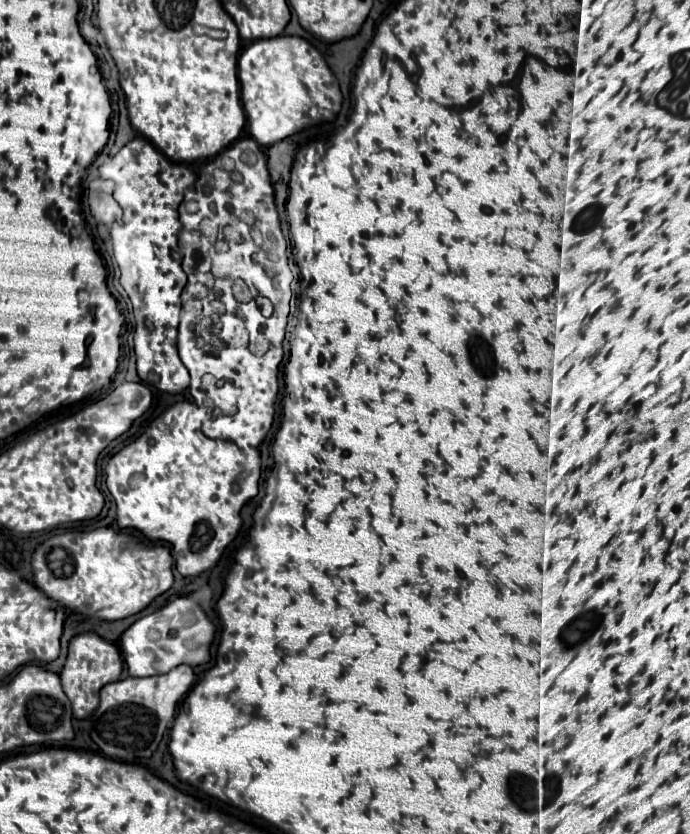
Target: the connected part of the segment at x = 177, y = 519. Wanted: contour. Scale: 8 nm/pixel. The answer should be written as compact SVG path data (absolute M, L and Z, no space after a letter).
M178 401L168 407L150 427L130 445L120 449L106 463L106 485L118 507L118 525L122 529L138 529L148 539L166 541L176 559L176 569L184 577L196 577L202 571L214 567L226 549L226 545L236 537L242 519L242 505L258 493L260 479L260 453L254 447L238 447L228 439L208 439L202 431L206 412L190 401Z

